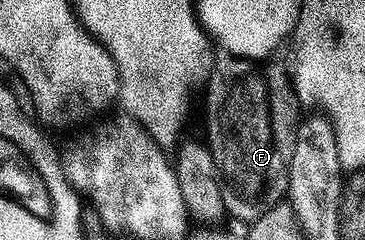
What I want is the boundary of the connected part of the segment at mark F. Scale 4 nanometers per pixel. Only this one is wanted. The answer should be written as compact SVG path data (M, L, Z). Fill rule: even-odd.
M221 56L212 63L203 87L209 113L207 145L215 160L225 213L244 224L282 205L288 195L289 165L299 125L299 99L286 67L265 65L269 64Z

